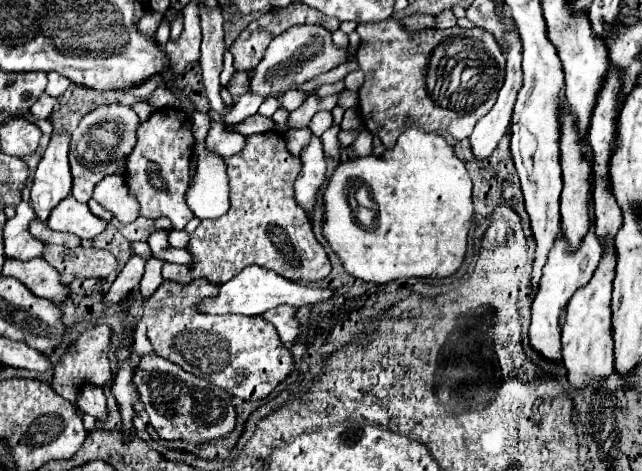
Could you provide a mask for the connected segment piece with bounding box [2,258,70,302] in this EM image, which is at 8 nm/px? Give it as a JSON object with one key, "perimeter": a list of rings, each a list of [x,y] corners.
{"perimeter":[[[6,258],[2,274],[20,280],[36,296],[48,298],[52,302],[62,302],[70,296],[68,288],[60,282],[60,274],[44,258],[32,258],[26,262],[16,258]]]}

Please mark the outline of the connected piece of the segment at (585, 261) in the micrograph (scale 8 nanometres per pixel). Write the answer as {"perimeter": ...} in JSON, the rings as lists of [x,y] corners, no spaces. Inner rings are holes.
{"perimeter":[[[594,174],[590,178],[590,200],[588,200],[588,214],[590,214],[590,228],[584,236],[584,240],[580,242],[580,248],[572,250],[572,246],[568,246],[568,240],[564,240],[562,232],[556,236],[554,244],[552,244],[552,252],[548,252],[548,264],[544,264],[544,272],[540,278],[540,292],[536,292],[536,298],[532,302],[532,324],[530,324],[530,346],[534,350],[538,350],[542,356],[550,358],[550,360],[560,360],[560,322],[558,316],[562,312],[562,308],[568,304],[568,300],[572,298],[572,294],[584,286],[600,260],[600,240],[596,236],[596,216],[594,216]]]}

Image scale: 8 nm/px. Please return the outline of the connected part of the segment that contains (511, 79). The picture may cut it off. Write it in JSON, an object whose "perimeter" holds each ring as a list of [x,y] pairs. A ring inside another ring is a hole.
{"perimeter":[[[510,28],[508,32],[504,32],[504,40],[508,40],[508,52],[506,52],[508,62],[506,62],[504,86],[492,110],[478,120],[474,132],[470,134],[474,156],[480,160],[488,158],[496,148],[496,144],[500,142],[500,138],[506,134],[512,118],[512,108],[522,84],[522,44],[520,44],[518,32]]]}

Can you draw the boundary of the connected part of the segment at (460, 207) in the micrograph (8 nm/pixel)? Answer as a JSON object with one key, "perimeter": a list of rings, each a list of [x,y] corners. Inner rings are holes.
{"perimeter":[[[416,124],[408,126],[398,142],[388,148],[382,158],[358,156],[350,162],[340,162],[330,176],[324,192],[324,222],[322,234],[328,246],[336,252],[344,270],[354,278],[374,284],[386,284],[400,278],[444,278],[458,270],[464,260],[468,230],[472,224],[472,180],[464,168],[464,162],[454,154],[452,146],[436,132],[424,132]],[[358,188],[368,188],[370,198],[376,204],[372,226],[358,222],[358,202],[354,198]]]}

